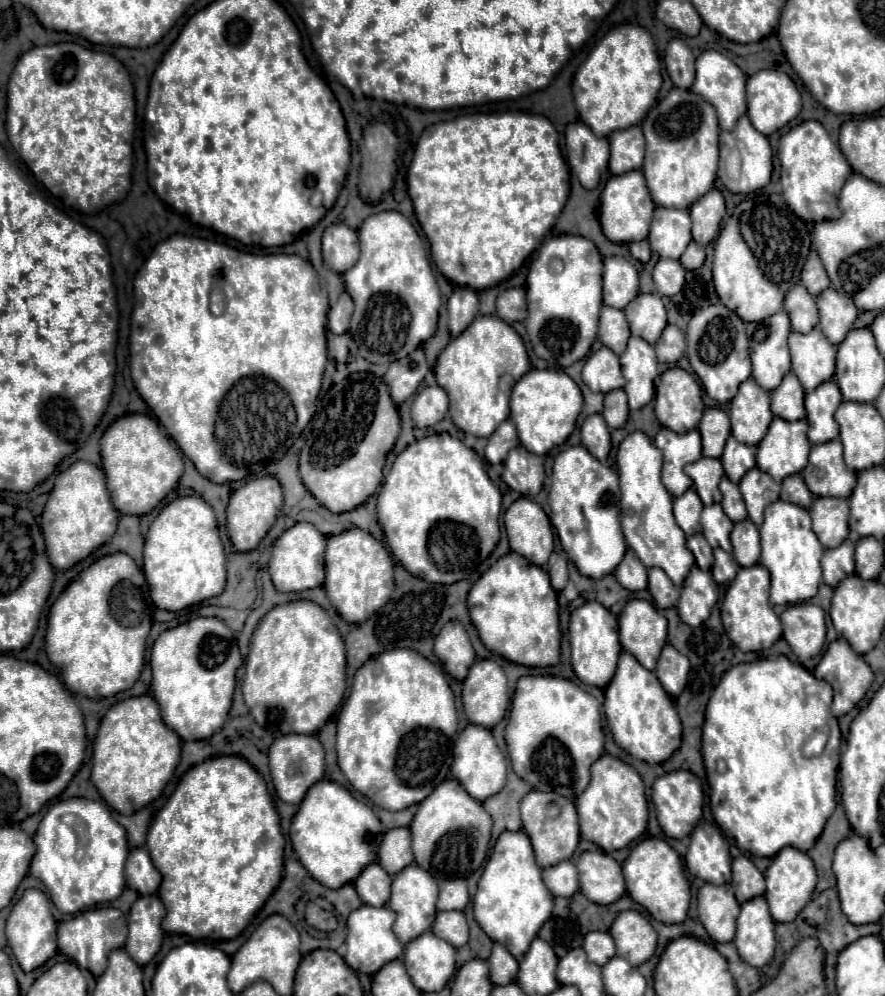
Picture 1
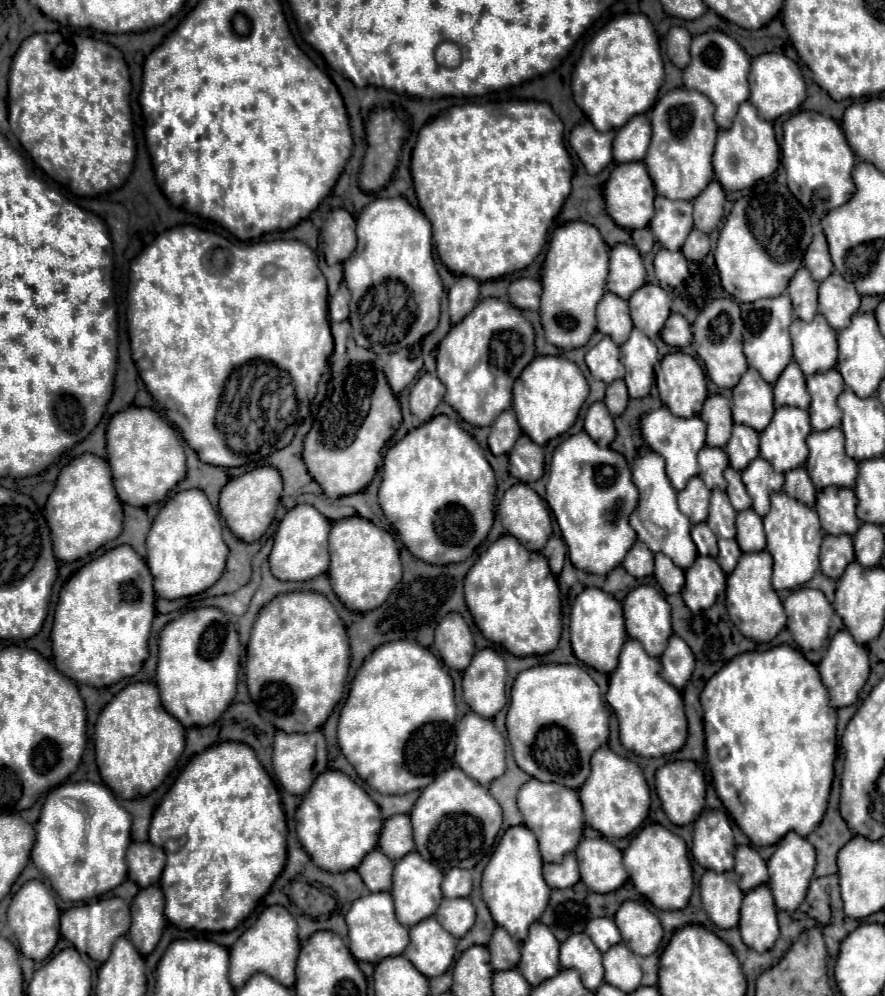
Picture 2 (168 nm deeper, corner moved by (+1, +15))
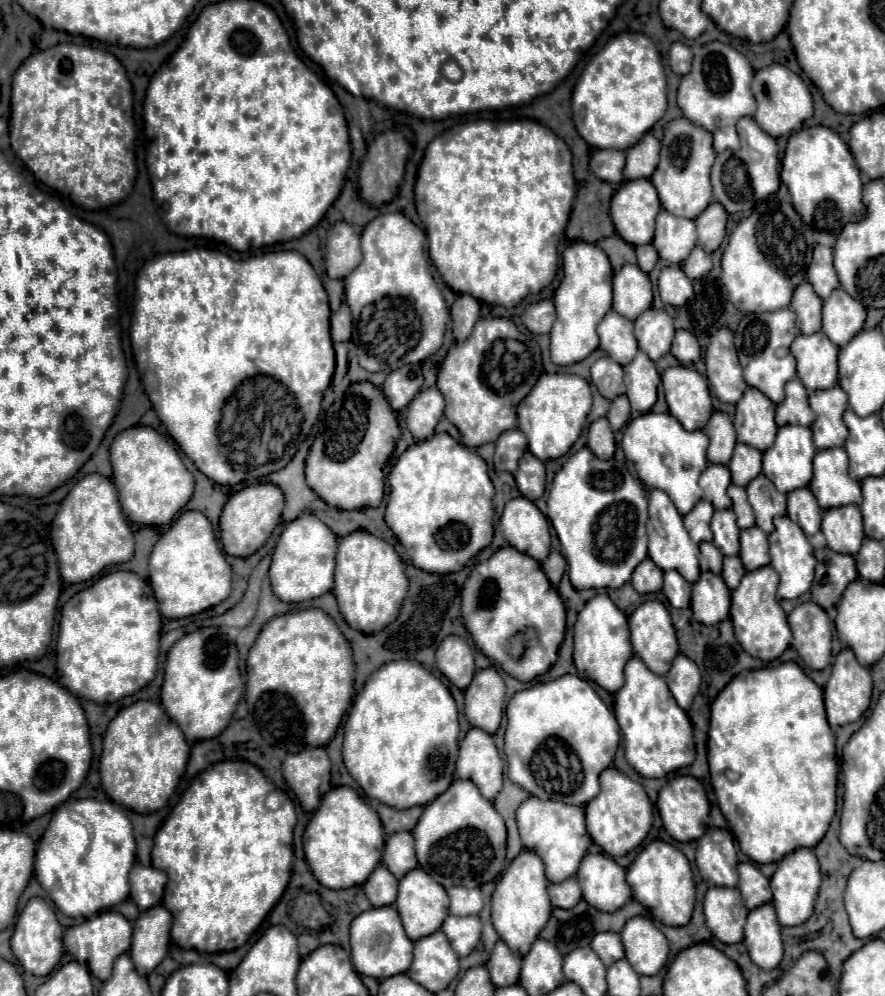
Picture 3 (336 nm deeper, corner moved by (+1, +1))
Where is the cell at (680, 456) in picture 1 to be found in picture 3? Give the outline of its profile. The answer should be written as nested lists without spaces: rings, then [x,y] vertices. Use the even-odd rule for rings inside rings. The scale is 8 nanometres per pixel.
[[[648,412],[634,418],[626,426],[622,440],[622,450],[626,458],[634,464],[638,478],[646,484],[646,490],[664,490],[672,498],[680,516],[686,516],[704,496],[698,486],[698,478],[708,468],[706,448],[708,436],[702,430],[684,430],[680,422],[676,422],[676,418],[672,418],[672,414],[668,412]]]

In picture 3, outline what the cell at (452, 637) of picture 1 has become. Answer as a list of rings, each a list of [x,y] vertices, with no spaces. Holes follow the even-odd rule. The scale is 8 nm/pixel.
[[[448,636],[440,642],[436,650],[436,666],[460,690],[472,682],[476,672],[472,648],[458,636]]]

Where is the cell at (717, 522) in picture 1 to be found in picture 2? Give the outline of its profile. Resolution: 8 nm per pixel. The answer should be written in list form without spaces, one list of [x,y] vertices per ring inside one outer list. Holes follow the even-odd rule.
[[[712,492],[710,498],[710,514],[706,524],[716,532],[718,538],[734,538],[736,534],[736,510],[732,508],[728,496],[724,492]]]

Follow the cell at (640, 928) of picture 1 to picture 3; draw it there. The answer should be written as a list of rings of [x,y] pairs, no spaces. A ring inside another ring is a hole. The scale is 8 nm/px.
[[[644,916],[630,918],[622,930],[626,960],[640,976],[654,976],[668,960],[668,940]]]

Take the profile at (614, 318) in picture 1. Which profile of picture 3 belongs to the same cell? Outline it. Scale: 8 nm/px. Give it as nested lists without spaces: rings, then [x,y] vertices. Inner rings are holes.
[[[610,310],[598,324],[600,348],[614,362],[620,362],[620,366],[630,364],[638,352],[638,342],[632,330],[634,330],[634,322],[616,314],[614,310]]]

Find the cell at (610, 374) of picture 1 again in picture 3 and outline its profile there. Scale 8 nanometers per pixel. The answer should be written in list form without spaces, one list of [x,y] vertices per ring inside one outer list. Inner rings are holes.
[[[600,358],[594,366],[592,366],[592,384],[598,388],[598,392],[606,398],[606,400],[614,400],[616,396],[626,392],[624,386],[624,372],[622,366],[618,362],[614,362],[612,358]]]

